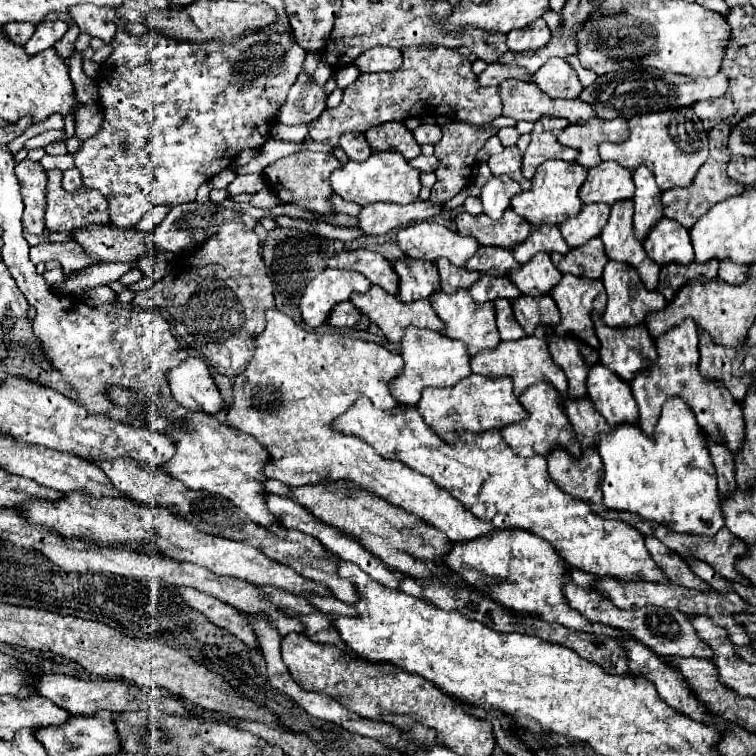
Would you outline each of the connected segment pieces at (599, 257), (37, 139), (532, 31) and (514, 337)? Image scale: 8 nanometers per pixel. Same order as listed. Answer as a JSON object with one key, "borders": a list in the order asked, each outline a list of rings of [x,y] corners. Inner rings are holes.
{"borders":[[[[600,237],[590,239],[586,245],[570,249],[568,255],[552,253],[552,263],[560,273],[570,273],[586,279],[602,279],[602,269],[608,261]]],[[[50,130],[43,132],[31,139],[29,139],[24,147],[27,150],[36,149],[36,148],[44,148],[46,145],[50,144],[51,142],[63,140],[65,136],[65,131],[62,130]]],[[[544,19],[534,21],[532,27],[514,29],[508,33],[510,51],[534,51],[542,49],[550,41],[550,29]]],[[[496,301],[496,319],[498,319],[498,331],[502,341],[518,341],[526,337],[524,329],[518,325],[510,301]]]]}

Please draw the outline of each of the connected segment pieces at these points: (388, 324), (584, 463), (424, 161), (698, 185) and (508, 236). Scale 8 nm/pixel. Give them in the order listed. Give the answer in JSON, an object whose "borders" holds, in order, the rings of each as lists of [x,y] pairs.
{"borders":[[[[372,287],[368,293],[354,293],[352,295],[352,303],[356,305],[358,311],[362,311],[366,317],[370,317],[370,321],[374,321],[380,331],[384,333],[384,337],[394,343],[396,351],[400,353],[400,341],[402,341],[402,333],[406,327],[414,325],[414,327],[426,327],[426,329],[432,329],[432,331],[442,331],[444,325],[442,321],[436,317],[432,305],[428,299],[422,299],[422,301],[414,301],[414,303],[402,303],[398,295],[388,295],[384,289],[380,287]]],[[[554,449],[548,457],[548,471],[554,483],[558,483],[560,489],[570,493],[574,499],[584,501],[584,503],[602,503],[602,459],[594,449],[586,449],[578,461],[574,461],[564,449]]],[[[418,155],[416,159],[410,161],[412,167],[420,169],[420,171],[436,171],[438,167],[438,159],[436,157],[426,157],[426,155]]],[[[730,123],[716,125],[708,135],[710,135],[710,157],[700,167],[692,187],[688,187],[688,189],[670,189],[670,191],[662,193],[664,215],[678,221],[686,229],[694,227],[694,221],[698,221],[698,217],[702,217],[702,213],[708,213],[710,205],[716,205],[718,201],[724,201],[726,197],[738,195],[746,189],[746,185],[738,183],[738,181],[734,181],[726,175],[726,165],[730,161],[730,151],[726,149],[726,137],[730,137]]],[[[506,209],[502,215],[502,223],[494,223],[484,213],[474,217],[470,213],[458,213],[456,229],[460,235],[472,235],[480,241],[480,245],[494,245],[502,249],[514,249],[530,235],[530,223],[522,219],[512,209]]]]}

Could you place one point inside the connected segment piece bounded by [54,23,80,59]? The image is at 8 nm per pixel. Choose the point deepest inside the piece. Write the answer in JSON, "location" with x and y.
{"location":[65,47]}

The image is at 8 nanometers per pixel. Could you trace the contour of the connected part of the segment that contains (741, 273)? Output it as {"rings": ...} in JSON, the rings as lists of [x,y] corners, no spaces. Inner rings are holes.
{"rings":[[[722,261],[718,277],[730,285],[742,285],[750,277],[750,271],[748,271],[748,265],[736,265],[732,261]]]}

